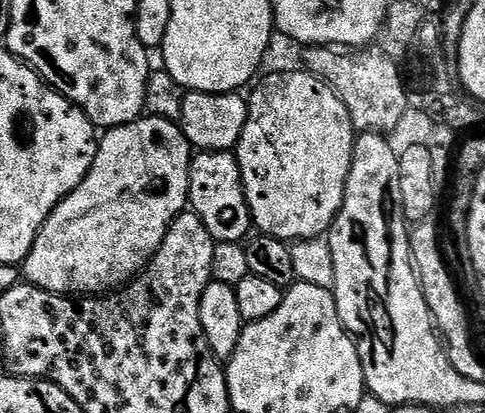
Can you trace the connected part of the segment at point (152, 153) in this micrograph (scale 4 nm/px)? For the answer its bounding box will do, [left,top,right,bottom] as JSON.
[23,116,191,296]

